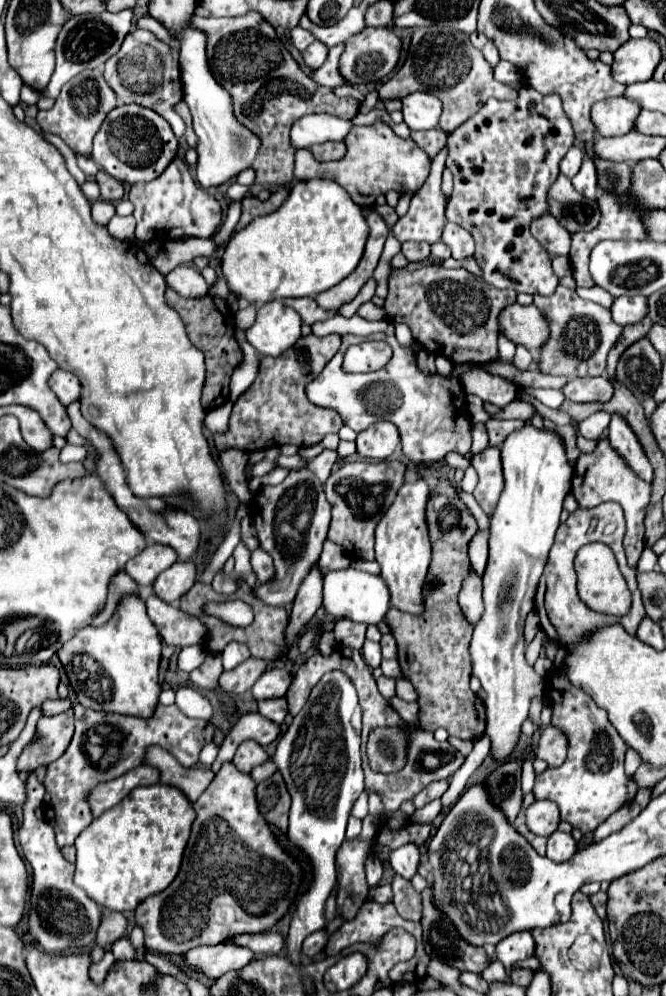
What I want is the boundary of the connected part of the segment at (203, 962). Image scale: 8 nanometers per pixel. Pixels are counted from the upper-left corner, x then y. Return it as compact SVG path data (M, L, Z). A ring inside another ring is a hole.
M233 941L219 945L201 945L185 955L185 961L193 971L215 979L227 971L239 971L251 959L255 959L255 953L247 947L239 947Z

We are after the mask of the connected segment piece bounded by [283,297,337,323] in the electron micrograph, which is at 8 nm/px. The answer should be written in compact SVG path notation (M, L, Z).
M301 297L301 299L283 299L283 303L285 303L287 307L293 307L293 309L301 315L303 323L317 323L317 321L325 321L325 319L337 315L335 311L325 311L325 309L321 309L321 307L319 307L311 297Z

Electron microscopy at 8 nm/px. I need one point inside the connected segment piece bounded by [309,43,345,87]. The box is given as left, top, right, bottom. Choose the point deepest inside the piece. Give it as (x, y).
(327, 74)

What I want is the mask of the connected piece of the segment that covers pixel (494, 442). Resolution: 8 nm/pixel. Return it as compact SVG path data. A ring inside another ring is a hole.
M489 419L485 423L487 433L489 436L489 446L500 447L503 443L503 439L507 439L509 433L525 427L523 421L515 419L515 421L499 421L499 419Z

